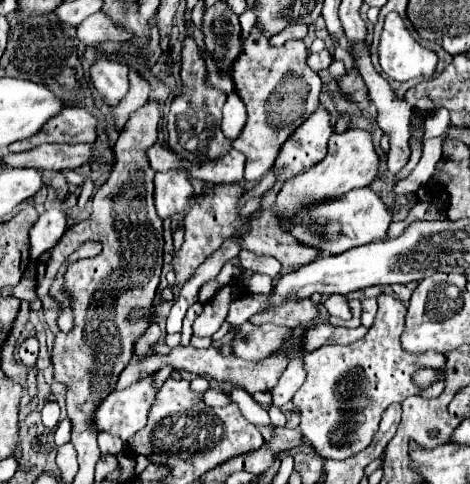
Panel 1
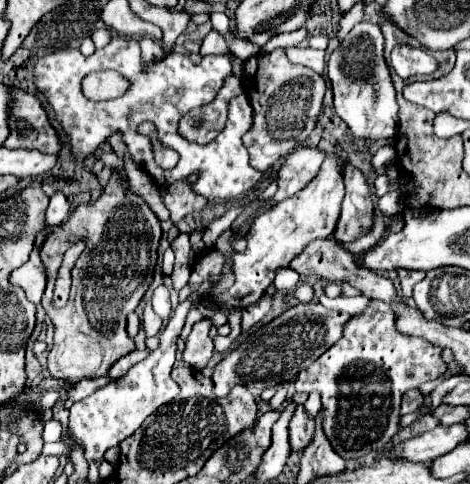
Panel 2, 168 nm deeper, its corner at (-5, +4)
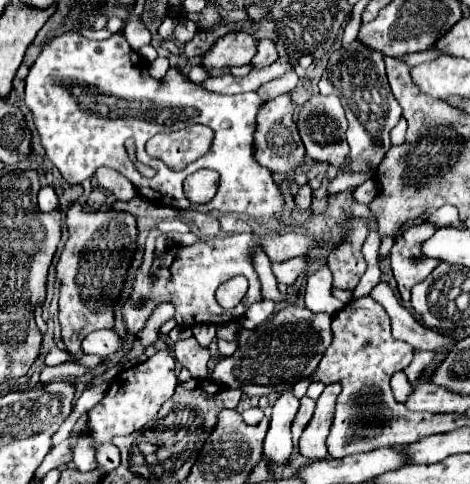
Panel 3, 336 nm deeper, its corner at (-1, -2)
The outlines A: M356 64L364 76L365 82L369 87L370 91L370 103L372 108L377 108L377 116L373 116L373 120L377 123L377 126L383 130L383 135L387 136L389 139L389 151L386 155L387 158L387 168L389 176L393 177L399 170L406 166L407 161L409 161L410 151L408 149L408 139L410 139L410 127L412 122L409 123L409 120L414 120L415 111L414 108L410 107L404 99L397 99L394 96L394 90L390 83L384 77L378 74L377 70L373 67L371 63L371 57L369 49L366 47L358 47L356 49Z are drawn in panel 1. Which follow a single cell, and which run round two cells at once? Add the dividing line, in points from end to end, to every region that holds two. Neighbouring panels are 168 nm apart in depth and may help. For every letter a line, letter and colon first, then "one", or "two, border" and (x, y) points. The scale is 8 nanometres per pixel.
A: one

